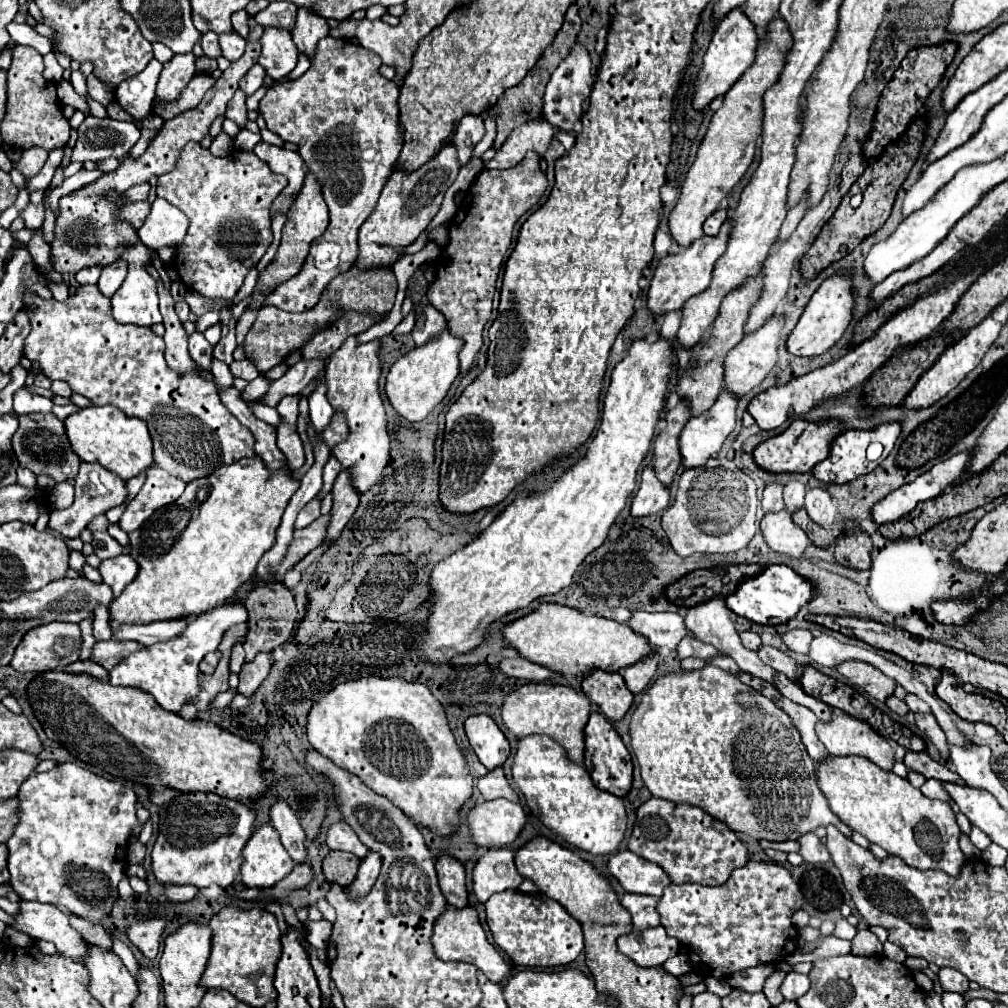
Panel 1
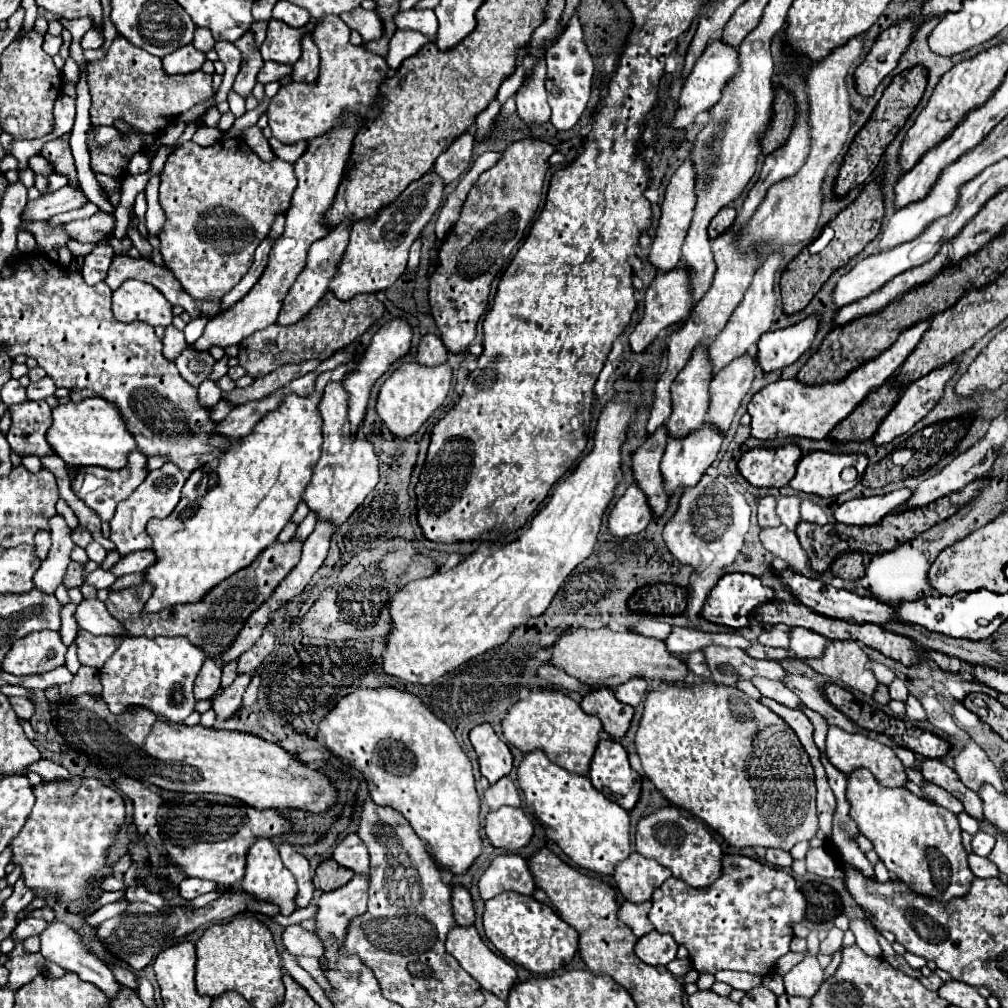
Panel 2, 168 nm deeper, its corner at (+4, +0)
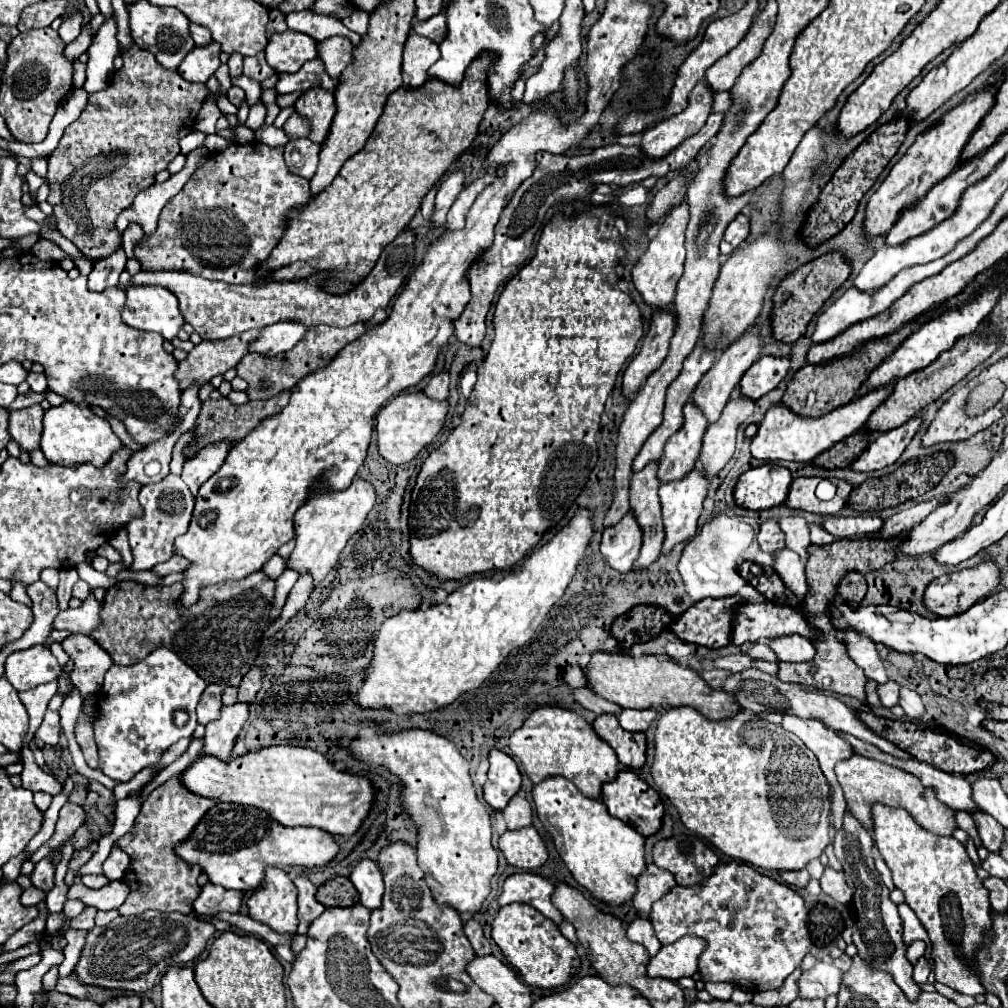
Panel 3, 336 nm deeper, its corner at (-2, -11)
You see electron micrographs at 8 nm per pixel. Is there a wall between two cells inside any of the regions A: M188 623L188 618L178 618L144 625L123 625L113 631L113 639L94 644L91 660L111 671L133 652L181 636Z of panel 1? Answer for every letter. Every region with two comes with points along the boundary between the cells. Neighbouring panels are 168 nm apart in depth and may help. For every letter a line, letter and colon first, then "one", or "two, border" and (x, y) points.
A: two, border (113, 639), (135, 640), (146, 646)

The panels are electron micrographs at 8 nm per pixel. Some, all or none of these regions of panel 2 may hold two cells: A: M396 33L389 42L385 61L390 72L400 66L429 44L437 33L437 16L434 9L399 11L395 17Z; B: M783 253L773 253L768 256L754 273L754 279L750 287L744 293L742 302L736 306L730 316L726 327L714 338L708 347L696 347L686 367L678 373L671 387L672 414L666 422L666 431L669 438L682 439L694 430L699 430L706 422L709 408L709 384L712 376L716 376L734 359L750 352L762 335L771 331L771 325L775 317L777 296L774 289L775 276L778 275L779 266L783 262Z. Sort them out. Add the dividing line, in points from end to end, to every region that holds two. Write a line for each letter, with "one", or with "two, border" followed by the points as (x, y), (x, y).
A: two, border (397, 29), (414, 29), (431, 39)
B: two, border (707, 347), (707, 357), (712, 375)

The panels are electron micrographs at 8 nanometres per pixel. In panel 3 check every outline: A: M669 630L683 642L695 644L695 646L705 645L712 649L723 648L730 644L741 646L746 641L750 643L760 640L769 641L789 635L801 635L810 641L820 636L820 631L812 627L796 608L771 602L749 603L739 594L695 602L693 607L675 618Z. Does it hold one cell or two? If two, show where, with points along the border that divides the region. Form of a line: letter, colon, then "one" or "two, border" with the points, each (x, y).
A: two, border (746, 603), (743, 603), (735, 610), (731, 628), (732, 643)

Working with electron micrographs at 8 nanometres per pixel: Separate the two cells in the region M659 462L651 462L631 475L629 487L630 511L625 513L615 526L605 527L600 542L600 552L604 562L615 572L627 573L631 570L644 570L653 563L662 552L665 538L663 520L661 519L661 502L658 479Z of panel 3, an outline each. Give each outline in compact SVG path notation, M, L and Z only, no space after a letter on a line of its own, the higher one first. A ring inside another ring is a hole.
M658 461L651 462L631 475L629 504L642 532L641 550L632 570L644 570L649 567L662 552L665 531L661 519L661 481L658 479L658 468Z
M632 511L603 531L599 549L604 562L615 572L631 571L642 544L641 527Z

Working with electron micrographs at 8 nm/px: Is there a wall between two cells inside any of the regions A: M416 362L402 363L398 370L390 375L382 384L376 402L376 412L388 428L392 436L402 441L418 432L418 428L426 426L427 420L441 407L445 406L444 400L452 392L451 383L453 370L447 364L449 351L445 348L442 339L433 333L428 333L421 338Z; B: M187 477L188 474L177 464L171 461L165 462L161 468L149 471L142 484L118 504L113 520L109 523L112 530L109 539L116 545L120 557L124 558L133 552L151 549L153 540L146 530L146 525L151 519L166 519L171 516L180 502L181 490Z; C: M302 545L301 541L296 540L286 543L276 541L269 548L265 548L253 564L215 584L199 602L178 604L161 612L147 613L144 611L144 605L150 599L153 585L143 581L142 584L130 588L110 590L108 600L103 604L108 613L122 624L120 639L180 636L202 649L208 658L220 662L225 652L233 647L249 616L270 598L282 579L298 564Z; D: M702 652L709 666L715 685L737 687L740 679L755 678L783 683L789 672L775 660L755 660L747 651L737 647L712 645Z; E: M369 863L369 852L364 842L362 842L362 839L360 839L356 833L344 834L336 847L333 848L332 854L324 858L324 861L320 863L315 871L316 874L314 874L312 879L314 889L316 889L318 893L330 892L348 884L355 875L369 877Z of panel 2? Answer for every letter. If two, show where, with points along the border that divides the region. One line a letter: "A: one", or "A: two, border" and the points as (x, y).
A: two, border (417, 360), (423, 366), (436, 366), (439, 363), (445, 363)
B: one
C: one
D: one
E: two, border (329, 856), (342, 866), (355, 874)

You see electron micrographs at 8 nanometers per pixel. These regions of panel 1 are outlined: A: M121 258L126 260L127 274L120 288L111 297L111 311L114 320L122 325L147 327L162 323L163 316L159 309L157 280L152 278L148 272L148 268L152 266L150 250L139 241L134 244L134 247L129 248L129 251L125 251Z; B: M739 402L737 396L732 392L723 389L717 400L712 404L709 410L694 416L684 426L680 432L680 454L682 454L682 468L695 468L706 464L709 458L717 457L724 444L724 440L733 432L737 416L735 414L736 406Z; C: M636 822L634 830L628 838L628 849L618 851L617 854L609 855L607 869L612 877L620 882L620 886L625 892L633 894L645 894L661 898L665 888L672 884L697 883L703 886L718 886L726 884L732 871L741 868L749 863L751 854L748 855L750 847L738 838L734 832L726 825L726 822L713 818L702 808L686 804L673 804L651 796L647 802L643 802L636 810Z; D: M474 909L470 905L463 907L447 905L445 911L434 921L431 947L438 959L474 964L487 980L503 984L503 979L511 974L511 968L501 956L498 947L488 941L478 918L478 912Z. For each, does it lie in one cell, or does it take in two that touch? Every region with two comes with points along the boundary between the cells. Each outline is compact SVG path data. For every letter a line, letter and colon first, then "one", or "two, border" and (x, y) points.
A: one
B: one
C: two, border (627, 850), (629, 849), (642, 858), (653, 861), (669, 877), (671, 882)
D: one

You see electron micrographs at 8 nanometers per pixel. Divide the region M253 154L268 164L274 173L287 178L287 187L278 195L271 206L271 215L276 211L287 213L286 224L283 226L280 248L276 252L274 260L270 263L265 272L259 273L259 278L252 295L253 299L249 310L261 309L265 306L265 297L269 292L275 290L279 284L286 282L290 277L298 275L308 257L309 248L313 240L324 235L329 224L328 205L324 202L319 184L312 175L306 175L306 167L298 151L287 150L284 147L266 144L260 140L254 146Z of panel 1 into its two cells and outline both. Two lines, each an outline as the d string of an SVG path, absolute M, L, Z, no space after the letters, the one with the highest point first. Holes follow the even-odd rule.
M260 140L254 146L253 154L256 154L260 160L268 164L274 173L287 178L287 187L278 195L271 206L271 215L276 211L288 213L290 205L294 203L295 198L300 193L300 189L306 179L306 167L298 151L287 150L284 147L272 144L266 144Z
M307 175L300 193L294 203L288 209L286 224L283 226L280 248L276 252L274 260L270 263L265 272L259 273L259 278L252 295L253 299L249 310L261 309L265 306L265 297L269 292L275 290L279 284L286 282L290 277L298 275L308 257L309 248L313 240L324 235L329 224L328 205L324 202L319 184L312 175Z

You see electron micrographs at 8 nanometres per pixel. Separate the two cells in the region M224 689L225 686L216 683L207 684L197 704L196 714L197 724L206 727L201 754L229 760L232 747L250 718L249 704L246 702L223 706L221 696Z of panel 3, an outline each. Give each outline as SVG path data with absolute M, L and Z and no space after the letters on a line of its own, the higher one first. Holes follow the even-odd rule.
M216 683L207 684L197 704L197 724L206 726L207 723L214 722L220 717L223 707L221 696L224 689L225 686Z
M236 702L232 706L223 706L220 717L205 726L206 734L201 754L229 760L232 747L248 720L250 720L248 703Z

